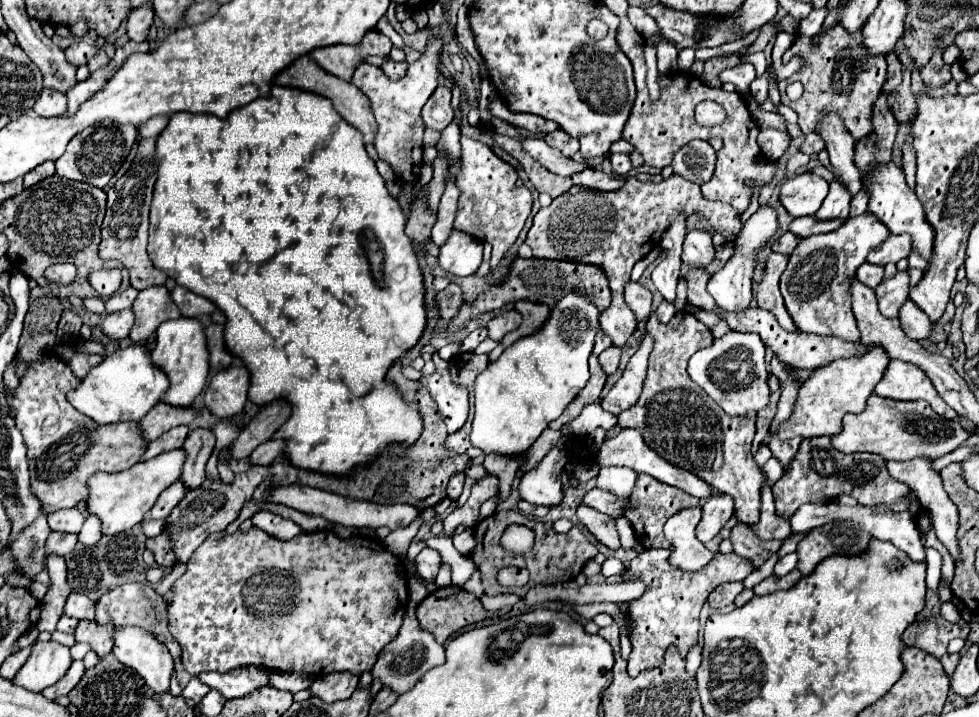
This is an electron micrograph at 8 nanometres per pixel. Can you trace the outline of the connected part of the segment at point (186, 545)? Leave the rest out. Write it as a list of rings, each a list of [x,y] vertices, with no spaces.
[[[250,466],[246,472],[236,474],[232,484],[224,484],[222,480],[212,480],[206,478],[202,486],[190,490],[186,498],[172,510],[172,514],[166,518],[166,524],[172,526],[172,540],[174,540],[174,550],[178,556],[178,562],[188,562],[194,554],[194,550],[208,538],[212,532],[224,530],[230,522],[236,520],[240,514],[244,502],[252,498],[252,492],[256,486],[268,476],[270,466]]]

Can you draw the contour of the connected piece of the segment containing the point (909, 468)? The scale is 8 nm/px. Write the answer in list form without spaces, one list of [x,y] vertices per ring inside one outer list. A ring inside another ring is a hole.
[[[916,458],[916,460],[908,460],[908,462],[894,462],[894,460],[888,460],[886,466],[888,466],[888,472],[892,478],[908,484],[920,504],[924,506],[926,512],[932,514],[932,528],[936,530],[936,536],[938,540],[948,548],[948,552],[952,554],[952,558],[956,560],[956,556],[960,556],[960,546],[958,546],[958,540],[956,540],[956,532],[958,532],[958,512],[956,512],[956,504],[952,504],[952,500],[948,500],[948,492],[944,492],[944,484],[942,484],[942,476],[940,472],[936,472],[932,468],[934,460],[928,460],[928,458]]]

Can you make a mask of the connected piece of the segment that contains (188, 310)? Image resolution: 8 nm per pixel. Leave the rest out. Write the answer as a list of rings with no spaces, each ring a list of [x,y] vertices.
[[[176,286],[176,288],[172,290],[172,298],[174,298],[174,302],[178,304],[182,316],[212,314],[212,312],[218,310],[214,302],[210,302],[210,300],[206,300],[206,298],[194,294],[194,292],[190,292],[190,290],[186,290],[184,286]]]

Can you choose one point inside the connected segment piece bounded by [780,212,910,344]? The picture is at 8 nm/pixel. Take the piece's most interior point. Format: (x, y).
(816, 284)

